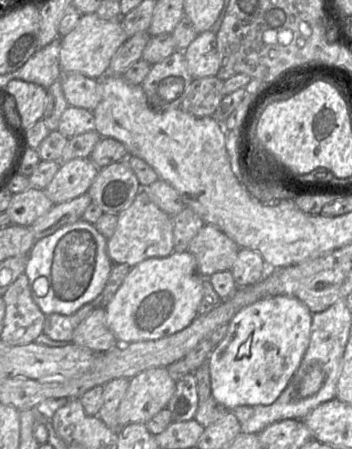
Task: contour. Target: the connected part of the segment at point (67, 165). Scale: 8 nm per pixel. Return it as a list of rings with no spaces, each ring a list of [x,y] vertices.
[[[75,158],[61,163],[44,192],[54,205],[68,202],[88,193],[98,171],[90,158]]]

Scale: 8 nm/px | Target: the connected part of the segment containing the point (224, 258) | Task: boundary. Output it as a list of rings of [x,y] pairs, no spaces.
[[[204,225],[188,246],[203,278],[218,272],[231,272],[239,250],[229,237],[211,225]]]

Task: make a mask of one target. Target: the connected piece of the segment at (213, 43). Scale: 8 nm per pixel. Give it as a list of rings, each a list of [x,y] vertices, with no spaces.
[[[212,31],[198,34],[183,54],[193,78],[217,75],[220,69],[220,51],[216,34]]]

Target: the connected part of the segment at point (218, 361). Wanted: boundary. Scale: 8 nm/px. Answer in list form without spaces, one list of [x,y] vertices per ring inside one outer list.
[[[295,297],[261,299],[240,310],[228,323],[223,340],[208,356],[211,396],[228,411],[238,406],[265,406],[274,403],[290,383],[309,346],[312,313]]]

